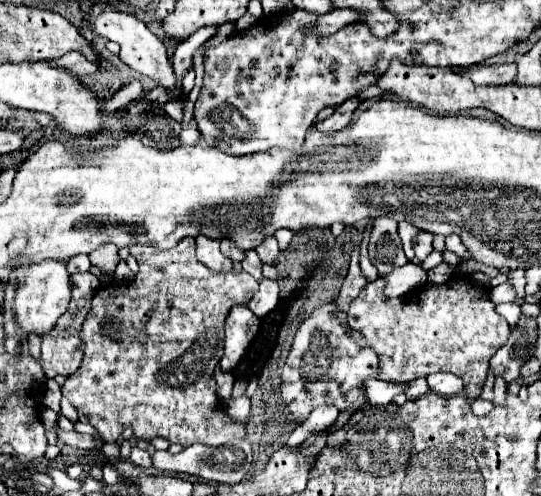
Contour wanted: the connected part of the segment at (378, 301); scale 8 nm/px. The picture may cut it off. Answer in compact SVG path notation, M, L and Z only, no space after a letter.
M456 275L446 283L426 283L406 295L388 299L384 295L384 285L386 283L380 277L376 281L368 281L348 309L348 325L362 333L366 343L370 343L370 347L378 355L378 379L404 385L416 377L428 377L436 371L448 371L464 381L464 395L468 399L478 399L488 375L488 361L492 359L494 351L498 351L498 347L502 347L502 343L506 343L506 339L510 337L510 325L494 311L488 289L474 283L474 279L468 275Z

